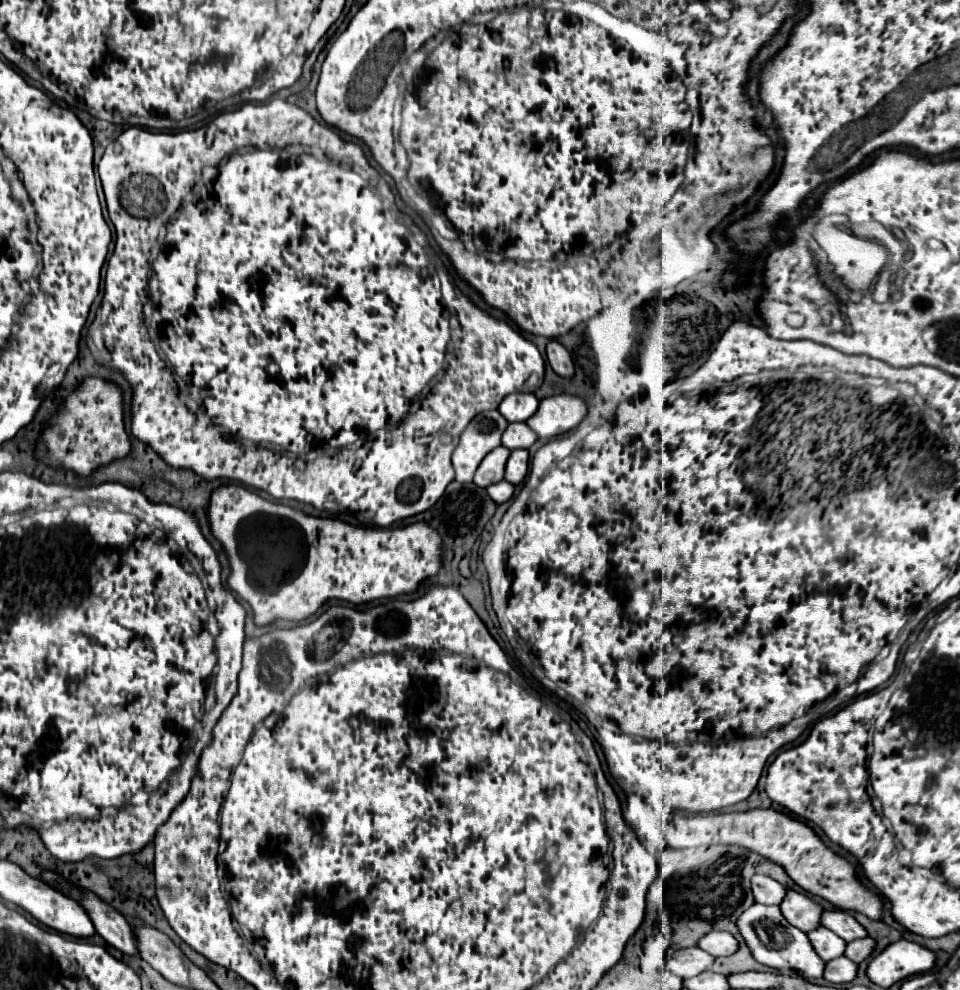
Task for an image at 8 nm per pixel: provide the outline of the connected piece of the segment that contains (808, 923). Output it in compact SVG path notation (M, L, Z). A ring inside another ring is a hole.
M788 890L788 894L780 902L780 912L792 926L800 928L802 932L810 932L820 926L822 906L800 892Z

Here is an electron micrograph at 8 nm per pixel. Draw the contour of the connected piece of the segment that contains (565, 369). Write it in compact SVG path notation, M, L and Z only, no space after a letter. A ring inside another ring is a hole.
M550 340L550 342L548 342L548 346L546 346L546 358L548 358L552 370L554 370L558 376L564 376L564 378L574 376L572 356L570 356L570 352L568 352L558 340Z

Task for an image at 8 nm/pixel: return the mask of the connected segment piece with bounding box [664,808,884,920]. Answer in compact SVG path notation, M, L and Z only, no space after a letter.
M748 810L748 812L732 812L732 814L692 814L682 816L676 814L672 818L676 832L672 832L670 840L664 840L668 848L692 848L692 846L712 846L712 844L736 844L750 852L756 852L776 864L780 864L786 874L806 892L820 896L832 902L836 908L844 910L858 910L860 914L880 920L884 914L882 898L876 892L866 890L858 878L854 876L856 868L834 854L818 836L816 832L806 826L804 822L792 818L786 812L778 810Z

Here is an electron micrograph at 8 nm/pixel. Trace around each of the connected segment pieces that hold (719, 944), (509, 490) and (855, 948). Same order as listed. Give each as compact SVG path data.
M710 932L698 940L698 948L716 956L730 956L738 950L738 942L728 932Z
M500 480L500 482L492 484L492 486L488 486L486 492L488 492L488 496L490 496L496 504L502 504L502 502L508 502L508 500L512 498L514 486L512 486L510 482L506 482L506 480Z
M860 938L860 940L852 940L846 944L846 950L844 950L844 956L850 958L852 962L860 964L874 948L874 940L872 938Z

